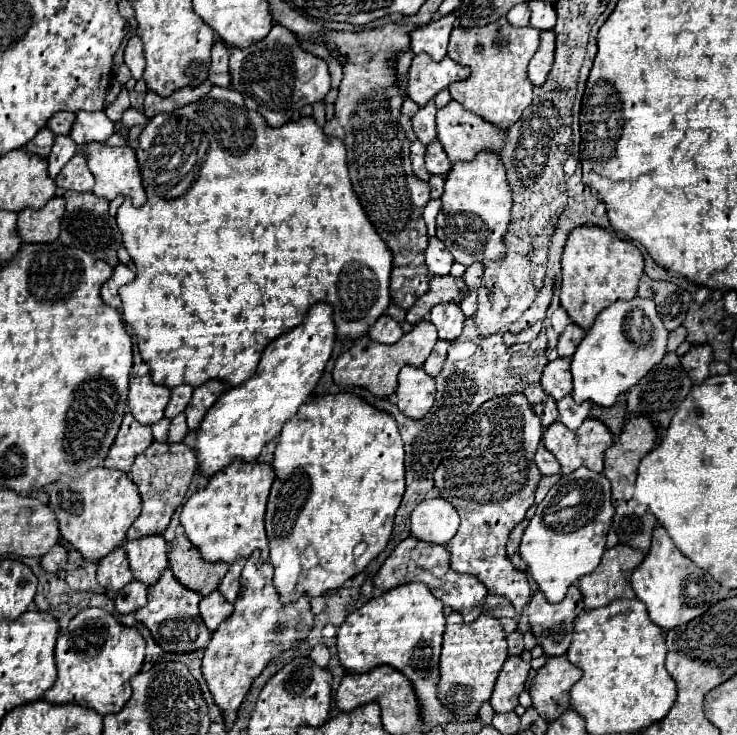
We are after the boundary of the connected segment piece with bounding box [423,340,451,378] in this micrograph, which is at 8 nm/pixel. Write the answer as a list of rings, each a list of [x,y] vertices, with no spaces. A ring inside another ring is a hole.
[[[439,340],[439,342],[435,344],[435,350],[433,350],[431,356],[427,358],[427,362],[423,364],[423,370],[425,370],[431,378],[435,378],[435,376],[443,370],[443,362],[445,362],[445,356],[447,356],[449,346],[451,346],[451,342]]]

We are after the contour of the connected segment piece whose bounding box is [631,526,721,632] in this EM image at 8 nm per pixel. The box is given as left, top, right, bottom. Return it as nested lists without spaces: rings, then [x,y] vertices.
[[[657,526],[653,530],[651,550],[645,556],[643,564],[633,572],[631,586],[637,598],[647,606],[649,618],[665,632],[679,624],[687,624],[707,612],[715,602],[719,602],[721,588],[705,570],[699,570],[687,556],[677,550],[663,526]]]

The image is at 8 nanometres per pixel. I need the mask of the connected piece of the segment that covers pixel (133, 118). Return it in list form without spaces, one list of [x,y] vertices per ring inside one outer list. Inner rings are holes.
[[[127,110],[125,114],[123,114],[123,120],[121,120],[127,128],[133,128],[133,126],[137,126],[137,124],[141,124],[141,126],[145,126],[147,124],[147,118],[141,114],[141,112],[137,112],[137,110]]]

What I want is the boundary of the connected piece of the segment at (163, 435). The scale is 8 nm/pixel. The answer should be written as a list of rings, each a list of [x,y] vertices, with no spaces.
[[[161,418],[159,422],[151,424],[153,438],[155,438],[157,442],[163,442],[163,440],[167,440],[167,428],[169,428],[169,420],[167,420],[167,418]]]

